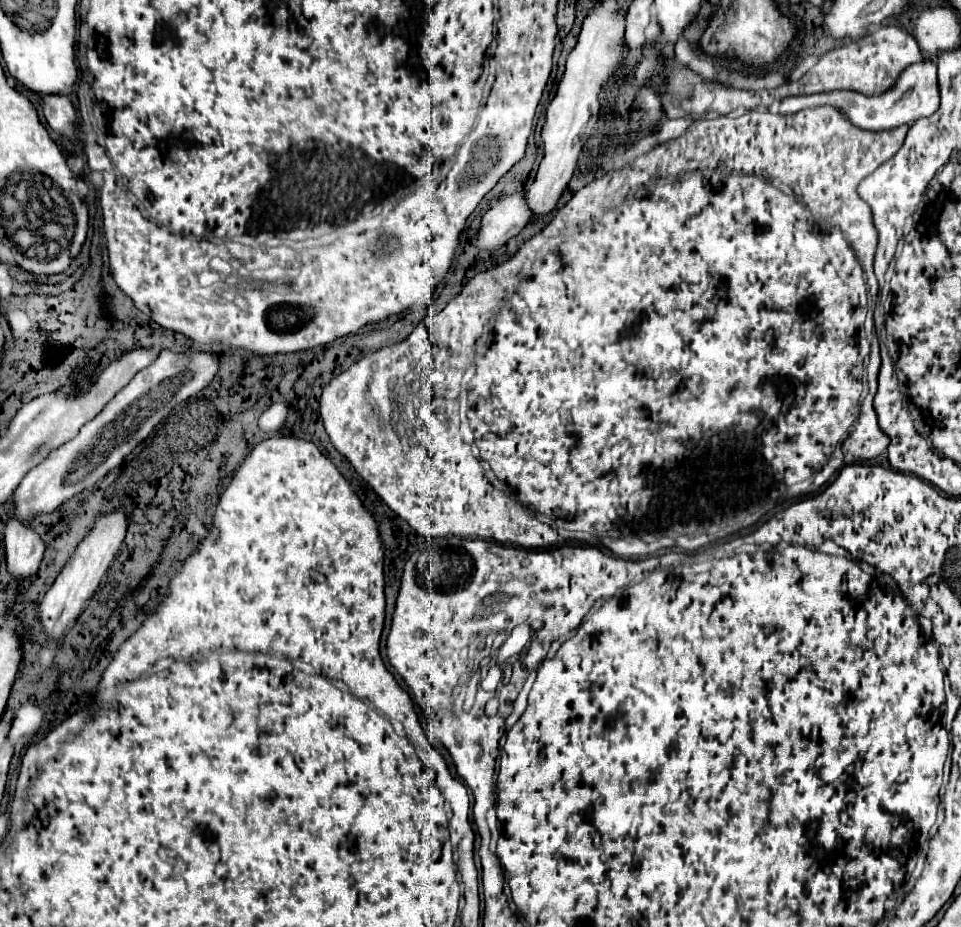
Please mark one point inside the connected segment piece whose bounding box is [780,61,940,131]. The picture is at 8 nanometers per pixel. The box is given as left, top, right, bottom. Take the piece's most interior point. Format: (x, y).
(915, 95)

